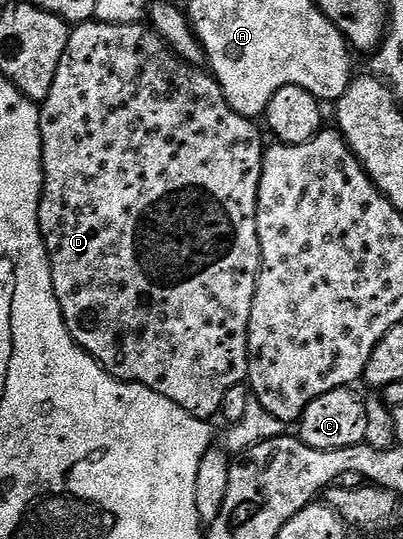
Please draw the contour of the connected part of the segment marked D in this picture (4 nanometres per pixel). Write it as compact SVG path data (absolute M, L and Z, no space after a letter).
M93 21L81 23L71 28L66 53L62 53L62 61L58 61L58 73L54 73L54 85L50 85L50 93L40 107L40 128L42 129L42 169L44 170L44 192L40 194L40 232L48 250L50 273L54 293L58 297L58 305L62 309L62 317L66 321L66 329L70 329L70 337L87 354L93 355L103 367L116 379L124 383L137 383L146 389L154 389L154 393L162 393L162 397L170 397L174 405L182 405L186 413L205 421L220 415L222 401L226 401L226 393L234 389L234 385L245 382L248 378L248 330L250 329L250 309L254 305L256 282L260 276L260 242L256 228L256 206L258 205L258 185L262 177L266 142L253 120L234 113L234 109L226 101L218 81L207 70L186 63L157 31L144 23L102 23Z

